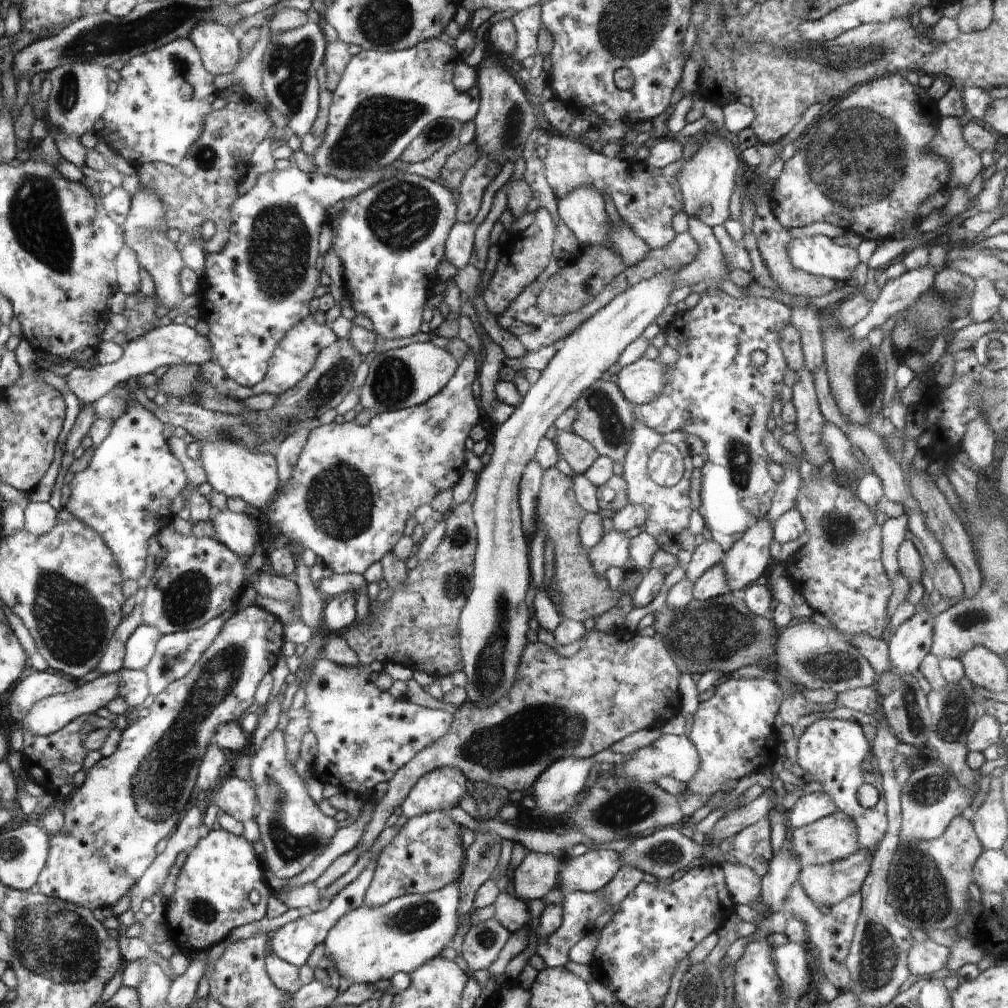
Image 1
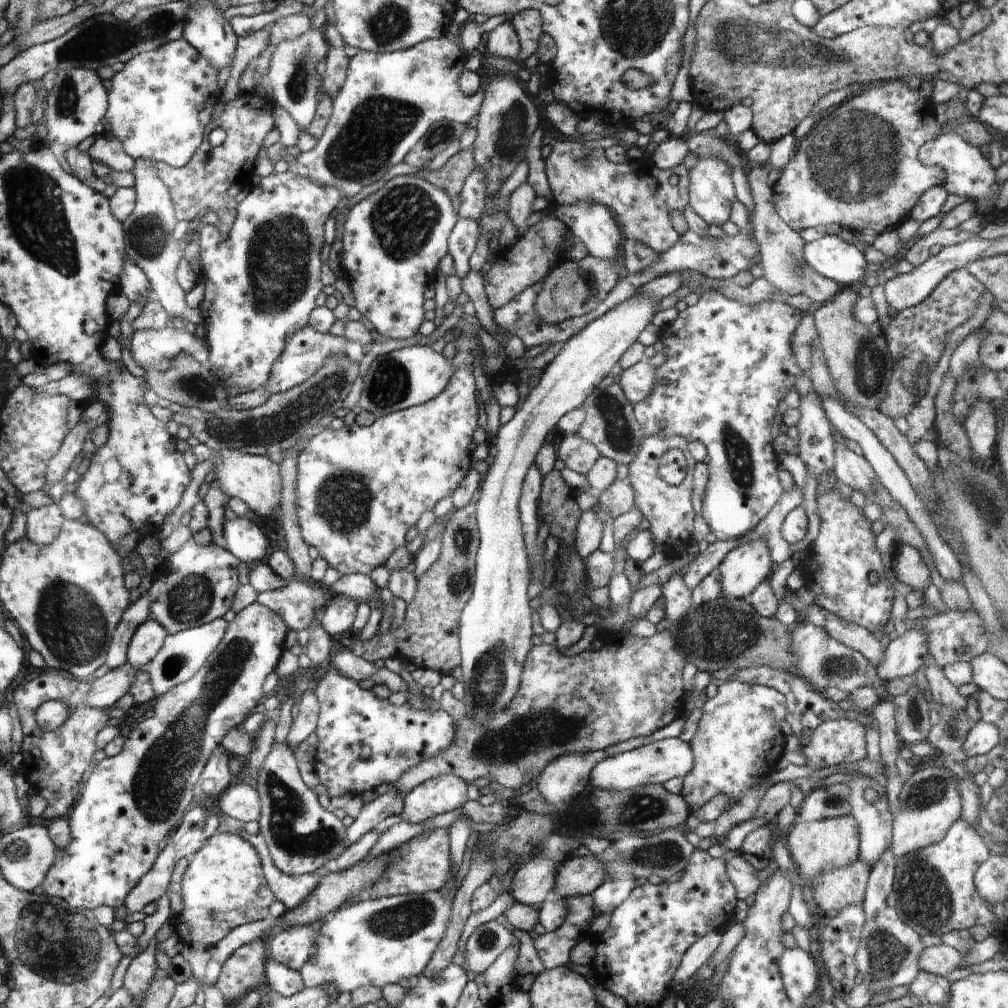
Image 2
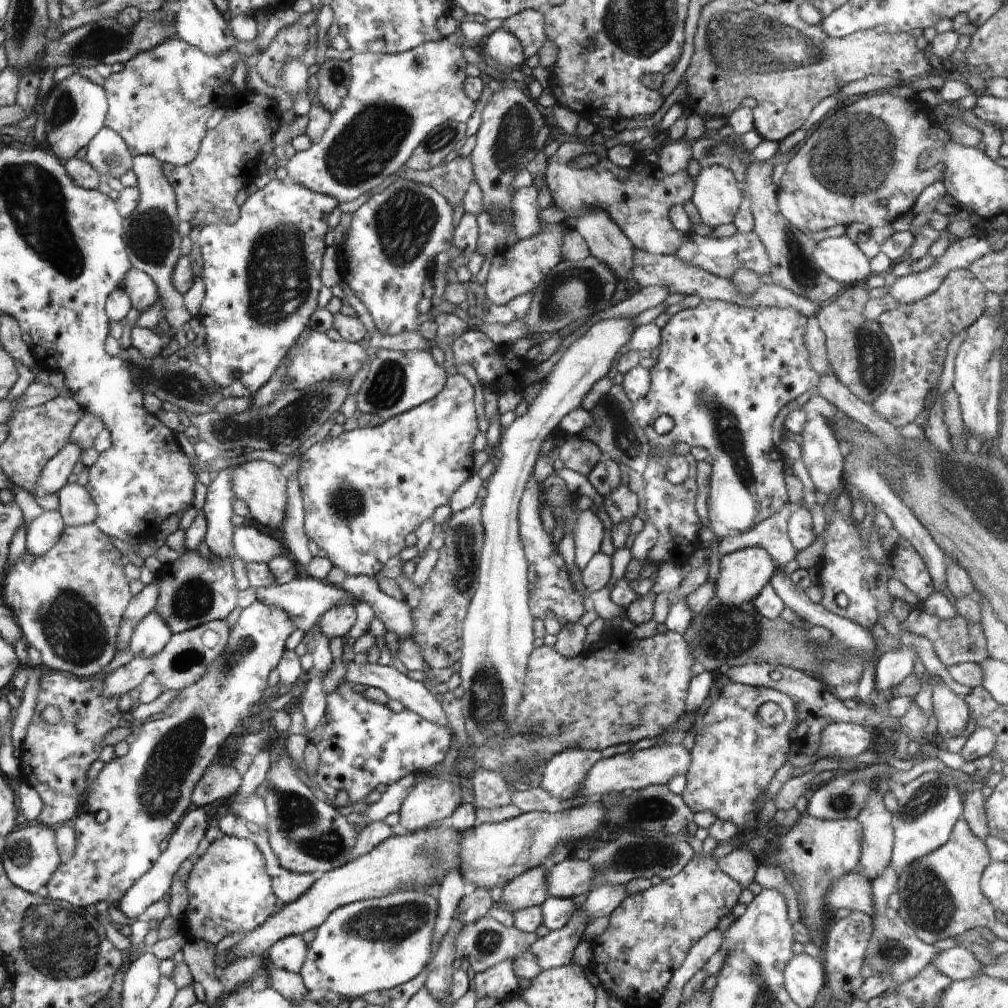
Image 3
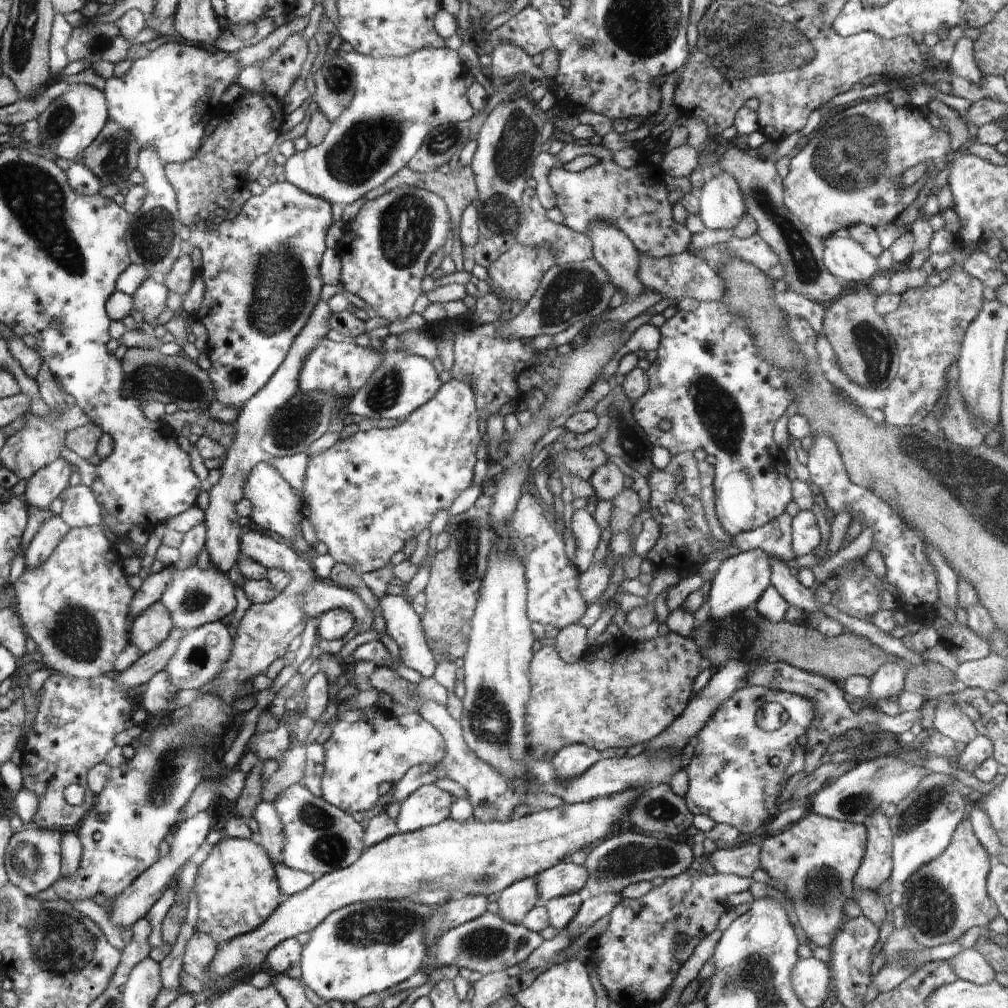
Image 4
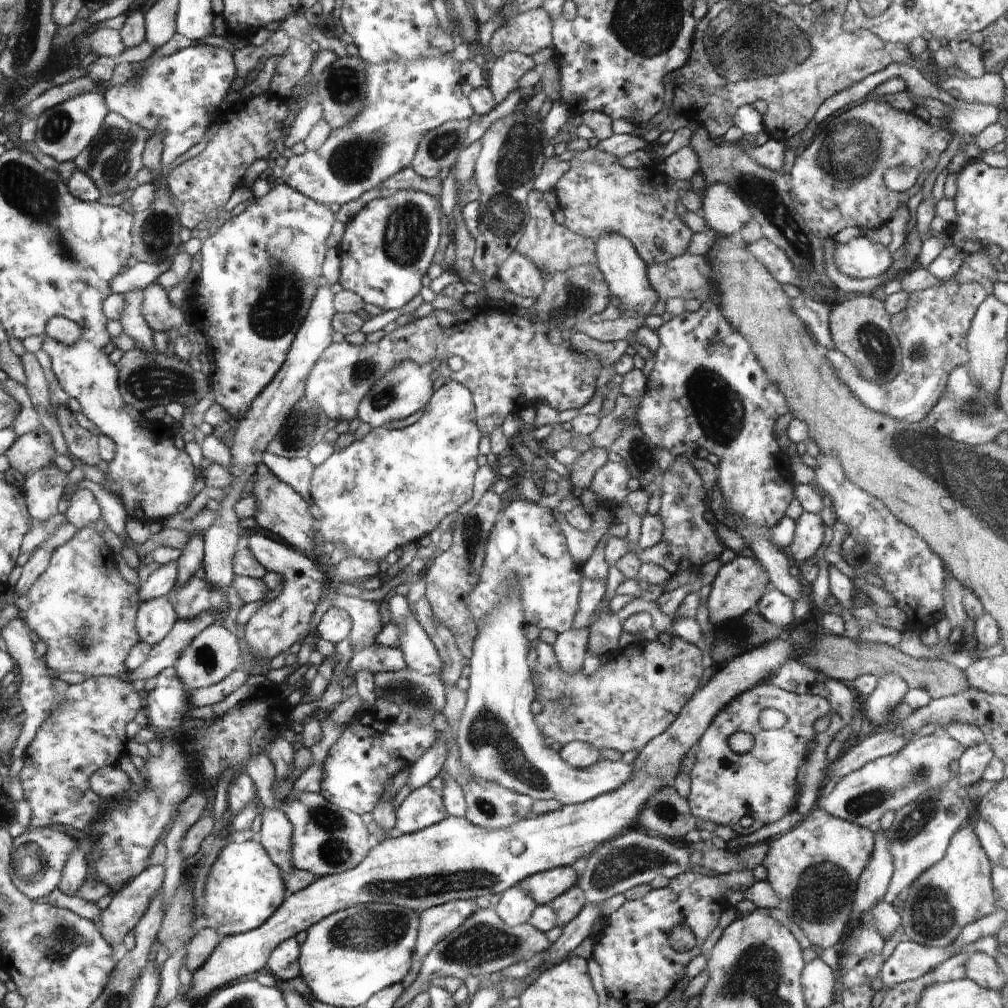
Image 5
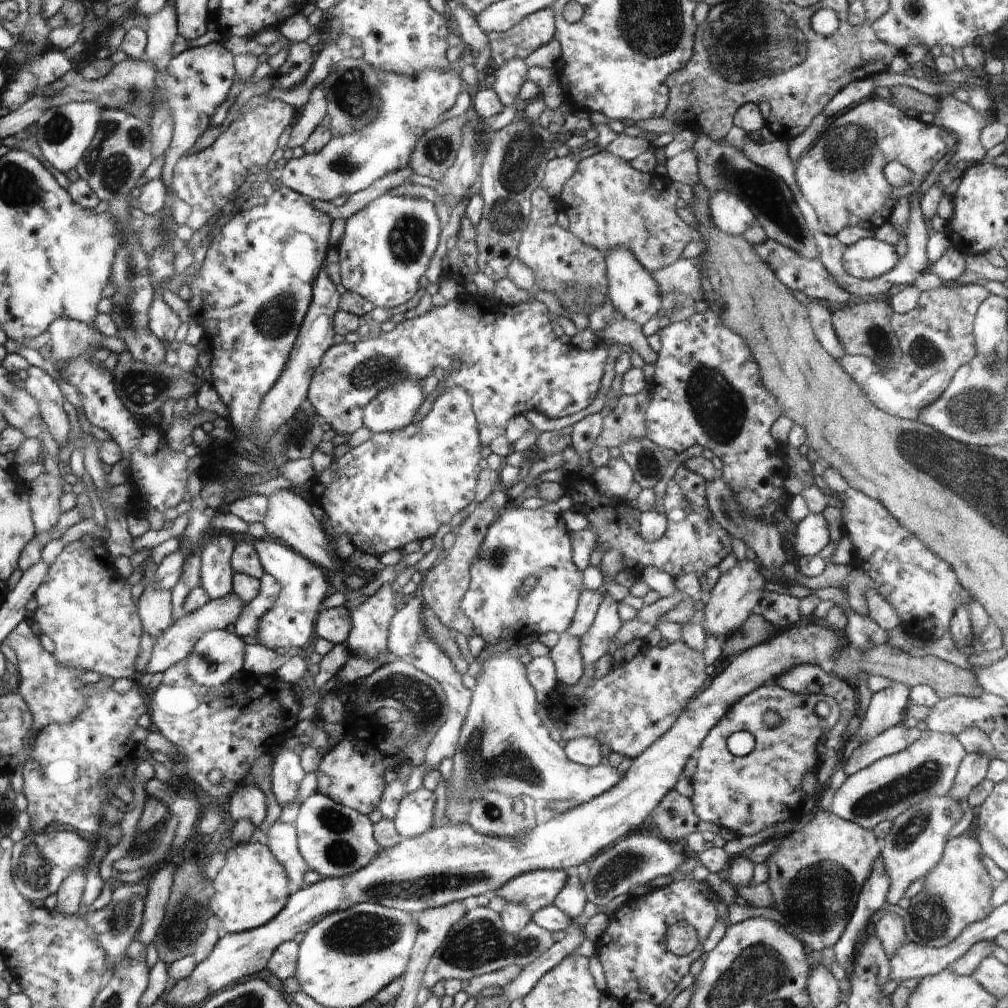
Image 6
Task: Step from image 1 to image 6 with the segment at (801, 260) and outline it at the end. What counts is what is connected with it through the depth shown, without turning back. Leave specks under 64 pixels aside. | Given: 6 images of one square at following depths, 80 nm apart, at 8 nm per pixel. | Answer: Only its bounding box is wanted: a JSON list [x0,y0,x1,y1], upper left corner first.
[843,237,898,279]

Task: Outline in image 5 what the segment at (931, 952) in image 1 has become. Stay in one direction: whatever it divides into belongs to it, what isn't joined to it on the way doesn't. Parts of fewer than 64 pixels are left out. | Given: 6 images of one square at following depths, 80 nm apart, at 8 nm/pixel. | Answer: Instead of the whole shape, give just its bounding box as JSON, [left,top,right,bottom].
[966,952,1007,991]

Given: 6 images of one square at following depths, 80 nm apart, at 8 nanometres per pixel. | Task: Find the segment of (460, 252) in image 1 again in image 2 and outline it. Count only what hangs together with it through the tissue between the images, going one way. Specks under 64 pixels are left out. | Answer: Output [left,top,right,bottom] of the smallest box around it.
[448,218,481,278]

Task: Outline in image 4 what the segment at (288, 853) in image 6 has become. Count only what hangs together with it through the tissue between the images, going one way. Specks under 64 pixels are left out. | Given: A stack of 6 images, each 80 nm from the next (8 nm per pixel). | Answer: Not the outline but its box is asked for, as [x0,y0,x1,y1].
[253,800,285,862]

